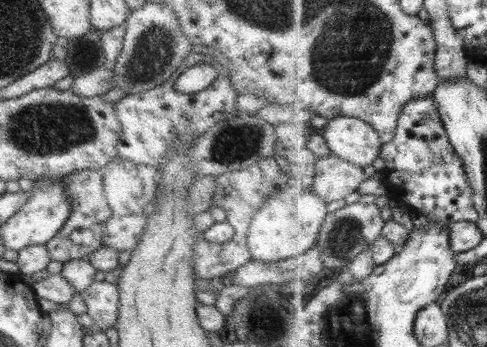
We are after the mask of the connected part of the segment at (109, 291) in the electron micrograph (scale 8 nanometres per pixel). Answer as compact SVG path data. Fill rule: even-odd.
M92 284L82 291L82 298L86 300L86 313L94 322L95 328L106 331L116 326L120 308L120 297L117 285Z

